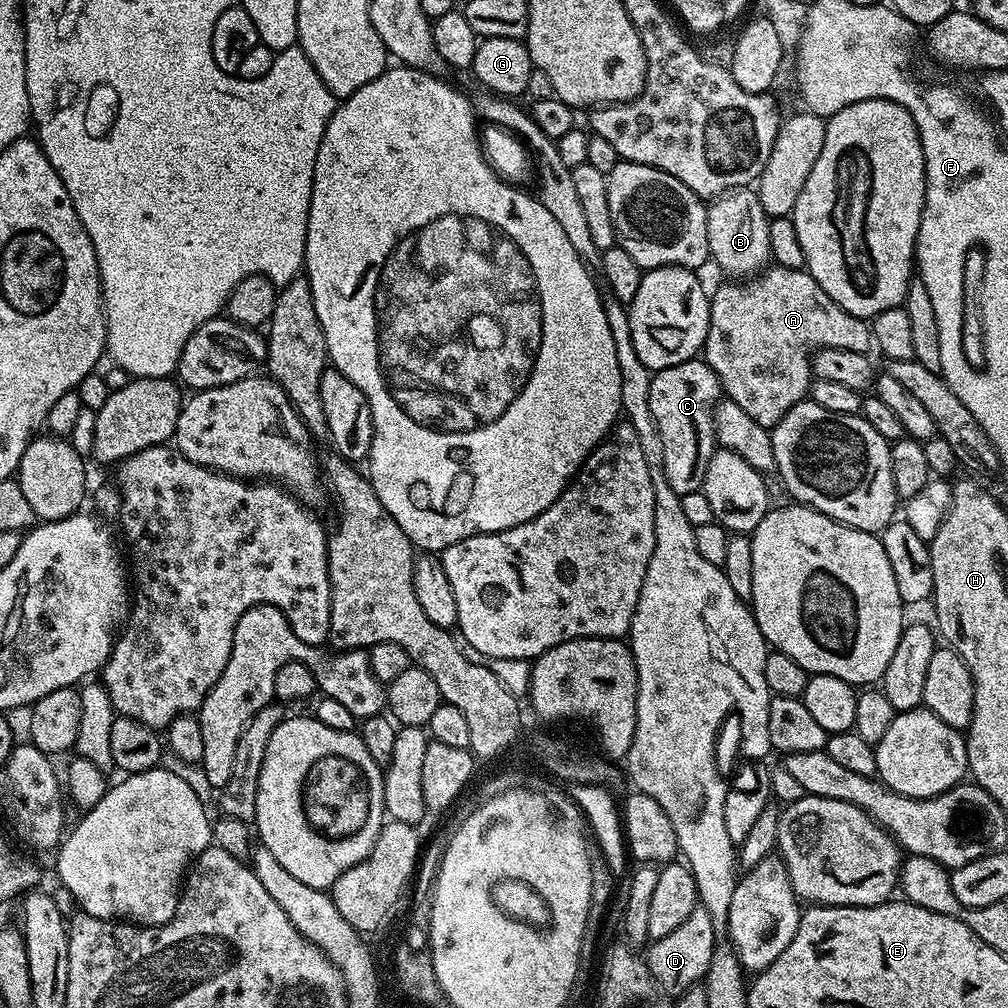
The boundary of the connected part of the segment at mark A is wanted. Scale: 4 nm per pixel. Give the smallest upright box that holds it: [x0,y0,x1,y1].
[702,266,873,429]

